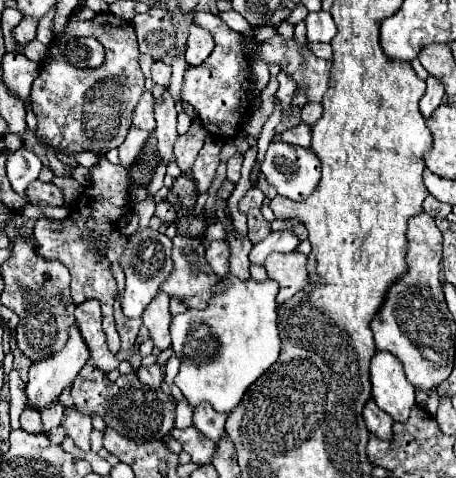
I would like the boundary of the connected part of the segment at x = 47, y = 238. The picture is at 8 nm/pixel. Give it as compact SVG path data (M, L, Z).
M99 156L99 164L91 168L93 184L83 192L83 196L77 200L75 210L63 220L63 230L55 232L51 230L51 222L47 218L37 220L37 226L33 230L37 252L47 260L59 260L67 266L71 272L71 298L75 304L81 304L89 298L97 298L101 302L103 310L103 330L107 334L107 344L113 354L121 350L121 340L115 328L113 320L113 296L117 292L115 278L109 272L109 262L103 258L107 234L115 230L117 222L131 212L129 208L129 178L127 170L123 166L111 164L105 156Z

